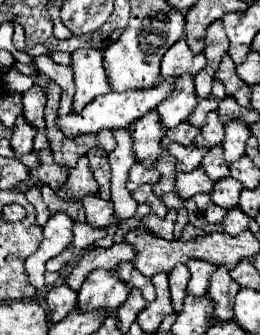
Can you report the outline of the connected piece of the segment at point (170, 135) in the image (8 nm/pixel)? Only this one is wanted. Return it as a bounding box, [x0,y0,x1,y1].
[162,121,200,147]

